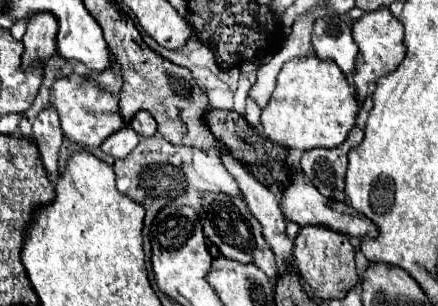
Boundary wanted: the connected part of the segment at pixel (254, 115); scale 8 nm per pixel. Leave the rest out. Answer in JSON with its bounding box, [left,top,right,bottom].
[246,96,262,134]

